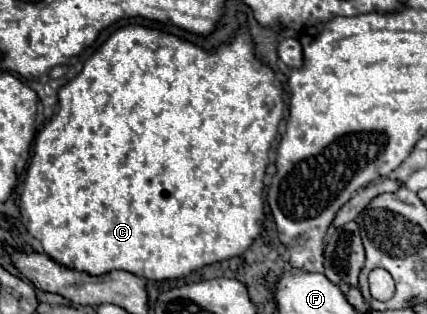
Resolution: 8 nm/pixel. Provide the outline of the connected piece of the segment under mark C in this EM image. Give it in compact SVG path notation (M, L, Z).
M126 26L126 28L120 28L116 30L98 50L96 54L84 64L82 72L70 80L68 84L64 84L60 90L58 90L58 112L54 114L54 118L42 128L42 132L36 136L34 140L34 156L28 164L28 172L26 172L26 178L24 178L24 184L22 184L22 194L20 194L20 214L22 214L22 224L24 228L28 230L30 236L34 236L40 244L42 244L42 250L44 254L48 254L50 258L54 258L54 262L58 262L60 266L66 266L70 270L78 270L78 272L84 272L84 274L94 274L94 276L102 276L102 274L108 274L112 270L126 270L130 274L136 274L140 278L148 278L148 280L174 280L174 278L184 278L188 276L190 272L196 272L208 264L214 264L214 262L222 262L222 260L228 260L228 258L234 258L234 256L240 256L244 254L250 244L254 242L254 238L260 234L260 228L262 228L262 222L264 222L264 204L262 204L262 178L266 174L266 166L268 166L268 150L270 150L270 142L276 138L278 134L278 122L282 120L282 110L284 110L284 102L282 102L282 88L280 84L274 80L274 72L270 68L266 68L264 64L260 64L256 58L254 58L254 48L252 48L252 42L250 42L250 34L246 32L246 28L236 36L236 40L232 44L224 44L220 46L218 50L214 52L204 52L202 48L190 44L190 42L184 42L176 36L170 36L170 34L164 34L164 32L158 32L158 30L152 30L152 28L144 28L144 26Z

